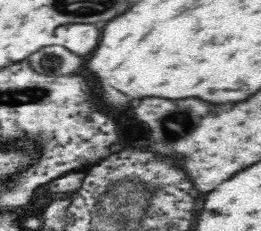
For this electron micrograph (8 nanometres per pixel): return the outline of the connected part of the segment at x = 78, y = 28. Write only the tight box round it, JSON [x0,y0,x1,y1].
[56,23,100,57]

